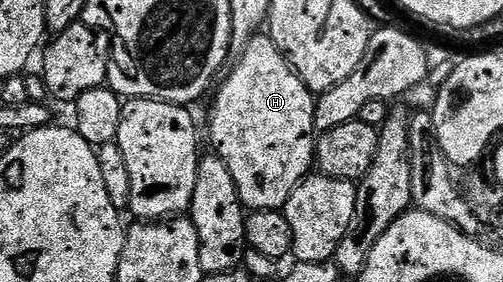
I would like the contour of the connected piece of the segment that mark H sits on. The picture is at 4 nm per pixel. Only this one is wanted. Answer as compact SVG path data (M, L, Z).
M269 35L253 37L233 64L234 70L225 74L226 82L217 86L218 98L210 109L210 137L218 148L216 155L228 163L232 183L236 183L236 191L247 210L285 210L292 191L308 176L316 161L315 94L298 78Z

